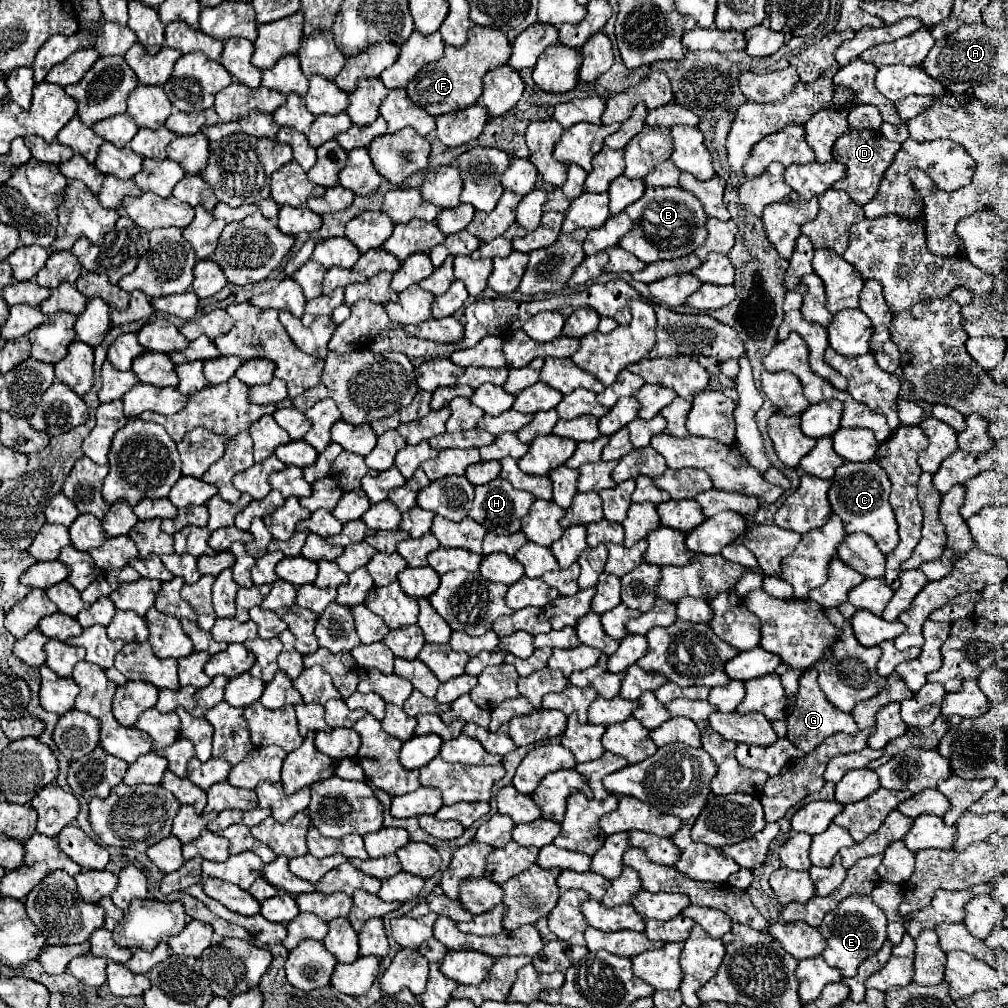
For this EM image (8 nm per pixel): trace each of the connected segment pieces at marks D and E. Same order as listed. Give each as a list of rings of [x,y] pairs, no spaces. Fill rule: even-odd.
[[[851,129],[849,133],[841,135],[833,145],[833,157],[835,157],[835,161],[839,161],[847,167],[847,177],[841,179],[839,185],[835,185],[835,189],[847,191],[847,195],[851,195],[851,199],[859,205],[869,203],[875,197],[879,183],[883,181],[883,173],[891,165],[893,155],[897,153],[899,147],[901,147],[901,143],[889,141],[885,135],[881,135],[877,131],[871,133],[871,131],[865,131],[865,129],[863,131]]]
[[[851,895],[847,899],[843,899],[837,909],[833,909],[831,913],[825,915],[819,931],[827,941],[827,949],[823,951],[823,959],[831,965],[843,971],[843,977],[855,977],[859,965],[875,955],[881,945],[887,939],[885,933],[885,925],[887,919],[883,917],[883,911],[871,901],[871,897],[867,895]]]

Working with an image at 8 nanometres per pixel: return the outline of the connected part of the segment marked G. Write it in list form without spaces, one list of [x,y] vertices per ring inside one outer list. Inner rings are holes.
[[[811,667],[803,673],[803,677],[799,679],[799,693],[797,693],[797,703],[795,709],[791,711],[791,715],[787,717],[787,739],[799,747],[803,753],[811,753],[819,743],[823,743],[829,735],[833,733],[855,733],[859,731],[851,713],[843,713],[837,707],[833,707],[827,697],[823,695],[823,689],[817,683],[817,669]]]

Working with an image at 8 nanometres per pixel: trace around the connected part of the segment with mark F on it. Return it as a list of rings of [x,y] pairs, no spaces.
[[[475,25],[469,29],[469,39],[465,45],[461,45],[461,47],[445,45],[445,55],[439,61],[425,65],[413,77],[413,81],[407,85],[409,99],[415,105],[423,107],[433,117],[475,105],[481,97],[483,75],[493,67],[505,65],[509,55],[511,55],[511,43],[503,31]]]

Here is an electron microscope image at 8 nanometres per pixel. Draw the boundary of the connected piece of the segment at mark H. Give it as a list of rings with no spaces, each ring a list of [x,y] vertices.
[[[501,477],[475,487],[475,501],[469,517],[497,535],[511,535],[521,529],[521,519],[531,509],[535,497],[519,491]]]

